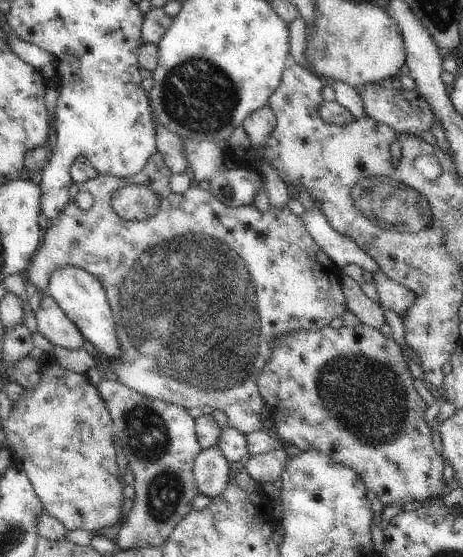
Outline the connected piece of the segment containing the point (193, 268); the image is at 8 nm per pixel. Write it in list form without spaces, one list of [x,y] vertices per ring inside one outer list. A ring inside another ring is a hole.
[[[155,149],[153,155],[147,160],[146,167],[143,167],[133,177],[114,178],[113,176],[98,173],[85,183],[72,183],[69,188],[69,201],[63,208],[63,211],[61,211],[60,216],[53,218],[55,220],[47,228],[45,236],[42,237],[40,247],[32,258],[28,269],[25,271],[24,281],[37,288],[38,294],[36,296],[43,296],[46,294],[48,279],[57,268],[79,266],[81,269],[97,277],[104,287],[109,307],[112,309],[113,321],[115,322],[114,330],[122,353],[116,358],[105,358],[104,353],[99,351],[96,355],[92,355],[83,348],[79,348],[78,350],[57,348],[55,357],[63,369],[85,374],[91,367],[103,366],[105,369],[109,367],[117,375],[119,382],[133,391],[142,393],[148,398],[177,404],[187,410],[211,405],[214,409],[220,409],[223,413],[226,413],[228,425],[238,429],[245,435],[263,430],[265,428],[261,422],[261,413],[266,409],[266,404],[258,388],[258,377],[272,356],[276,337],[281,337],[283,333],[289,333],[289,331],[295,333],[301,330],[320,330],[325,326],[331,325],[335,318],[342,317],[343,313],[348,310],[342,290],[342,281],[340,280],[342,268],[338,268],[323,249],[315,243],[315,240],[307,233],[304,220],[296,216],[289,208],[276,210],[275,207],[270,206],[268,213],[261,213],[255,205],[238,208],[227,207],[211,191],[203,190],[203,188],[196,184],[192,184],[185,193],[174,193],[171,187],[169,187],[172,174],[169,166],[164,163],[163,154]],[[133,184],[150,187],[158,196],[162,197],[158,212],[147,221],[138,222],[123,219],[112,208],[112,193],[119,188],[125,188]],[[79,191],[89,191],[93,195],[93,204],[87,210],[83,210],[77,206],[75,197],[77,197]]]

